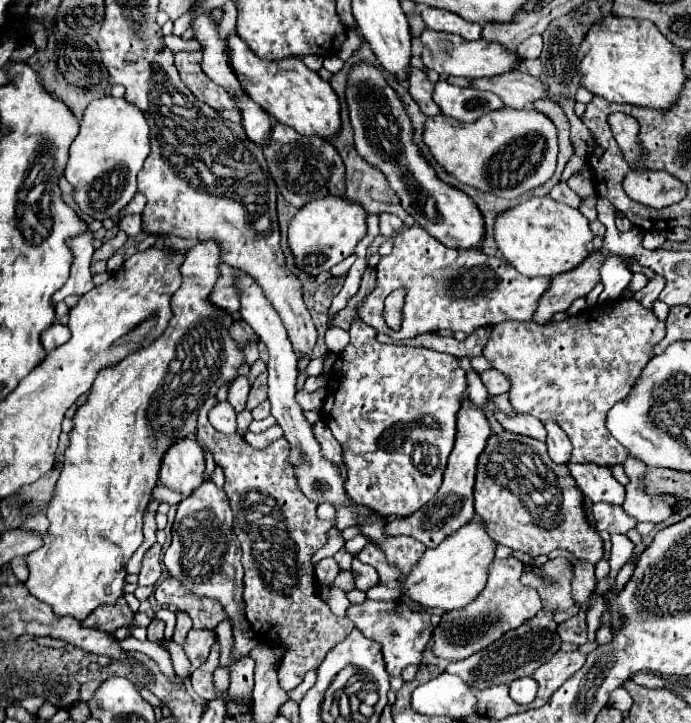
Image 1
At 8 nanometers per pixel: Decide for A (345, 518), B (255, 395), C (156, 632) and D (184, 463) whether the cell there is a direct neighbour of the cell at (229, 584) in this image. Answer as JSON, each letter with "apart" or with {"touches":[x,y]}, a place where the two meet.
{"A":"apart","B":"apart","C":"apart","D":{"touches":[194,490]}}

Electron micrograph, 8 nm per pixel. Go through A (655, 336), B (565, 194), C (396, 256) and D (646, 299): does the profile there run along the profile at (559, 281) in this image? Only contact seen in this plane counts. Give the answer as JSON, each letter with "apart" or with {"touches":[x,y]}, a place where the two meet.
{"A":{"touches":[541,324]},"B":"apart","C":{"touches":[539,299]},"D":"apart"}

